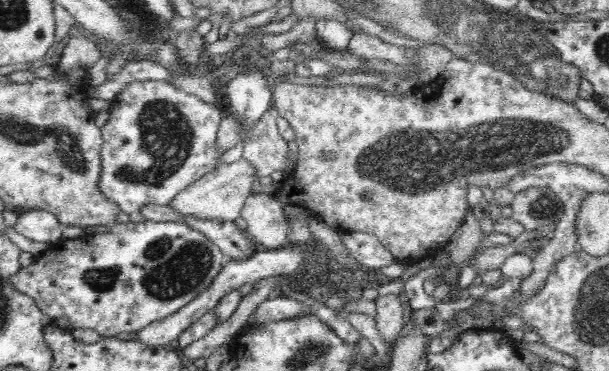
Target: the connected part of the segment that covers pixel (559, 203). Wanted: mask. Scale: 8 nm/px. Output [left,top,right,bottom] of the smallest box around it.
[510,187,565,232]

